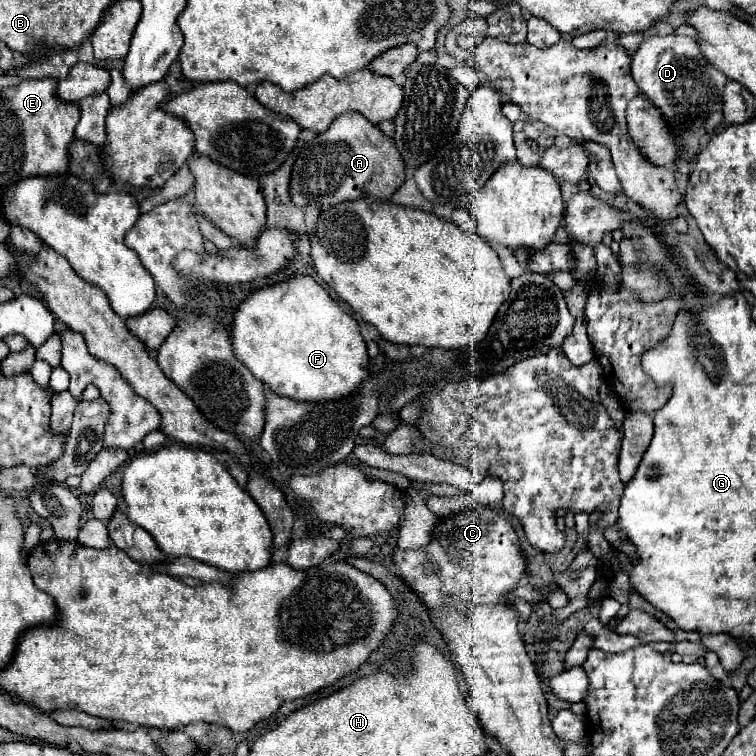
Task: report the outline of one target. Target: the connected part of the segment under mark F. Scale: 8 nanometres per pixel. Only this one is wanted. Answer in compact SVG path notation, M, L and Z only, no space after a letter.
M300 272L288 280L250 292L250 296L238 304L234 310L230 344L236 358L240 358L258 380L262 380L272 392L278 392L278 396L294 400L334 400L336 396L354 392L356 384L368 376L368 352L358 322L342 312L312 276Z

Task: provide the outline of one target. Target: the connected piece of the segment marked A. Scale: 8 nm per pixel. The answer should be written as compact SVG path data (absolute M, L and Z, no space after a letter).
M348 112L338 116L324 134L304 144L294 162L290 194L298 206L334 206L360 196L388 200L402 186L404 178L404 160L394 140L362 114Z

